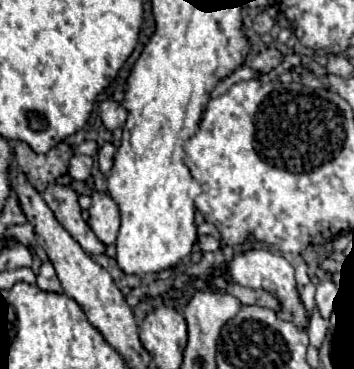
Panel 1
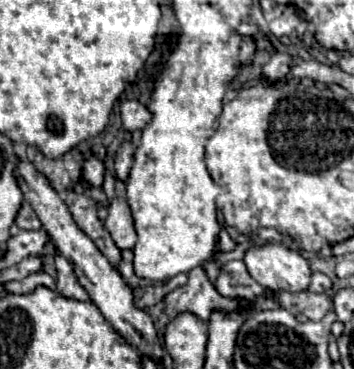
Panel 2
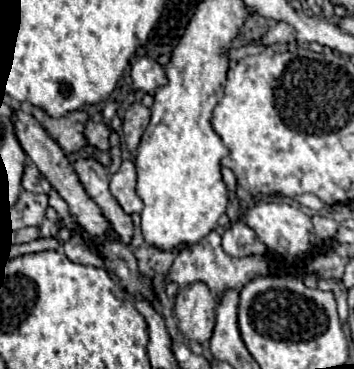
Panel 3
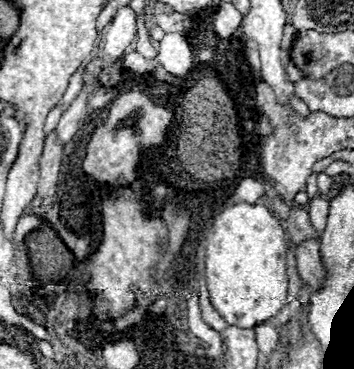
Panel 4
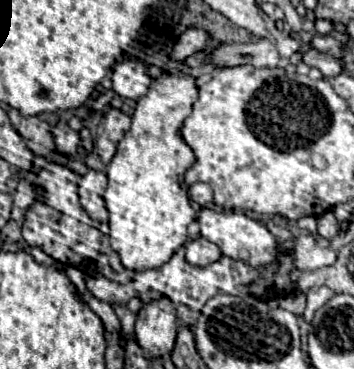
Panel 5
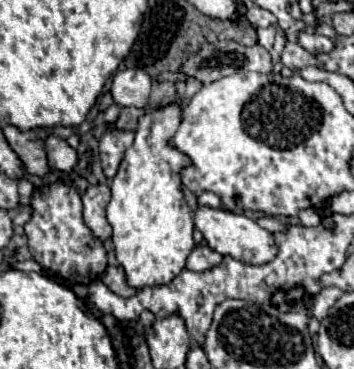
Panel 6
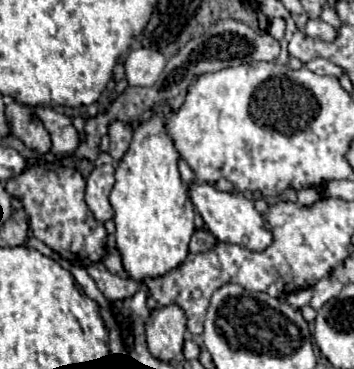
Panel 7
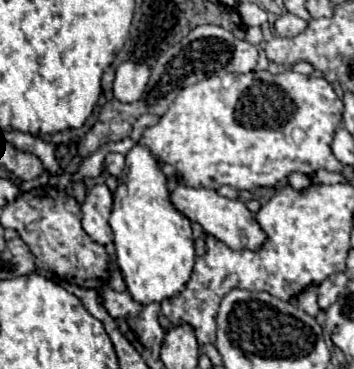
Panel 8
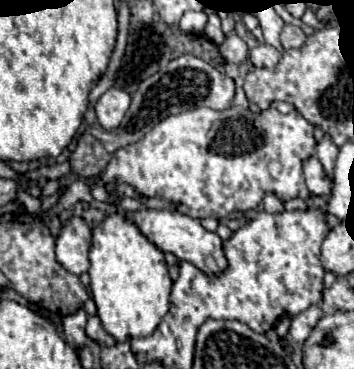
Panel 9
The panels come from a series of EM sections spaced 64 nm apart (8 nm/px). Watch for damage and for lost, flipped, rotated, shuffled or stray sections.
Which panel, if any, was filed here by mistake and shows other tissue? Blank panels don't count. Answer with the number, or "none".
4

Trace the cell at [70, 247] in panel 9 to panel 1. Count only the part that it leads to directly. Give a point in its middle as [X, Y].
[104, 216]

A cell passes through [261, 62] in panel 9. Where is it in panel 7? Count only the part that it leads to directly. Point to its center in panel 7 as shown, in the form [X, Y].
[316, 29]

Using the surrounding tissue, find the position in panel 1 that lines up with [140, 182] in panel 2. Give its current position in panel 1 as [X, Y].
[121, 179]

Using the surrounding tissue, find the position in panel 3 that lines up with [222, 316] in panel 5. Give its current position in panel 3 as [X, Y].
[259, 302]

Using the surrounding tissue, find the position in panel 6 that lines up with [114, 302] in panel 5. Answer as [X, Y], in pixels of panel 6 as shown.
[124, 313]

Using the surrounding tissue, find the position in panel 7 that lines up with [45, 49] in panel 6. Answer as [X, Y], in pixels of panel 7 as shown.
[56, 27]

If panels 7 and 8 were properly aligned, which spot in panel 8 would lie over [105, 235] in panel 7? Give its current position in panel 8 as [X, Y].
[107, 255]

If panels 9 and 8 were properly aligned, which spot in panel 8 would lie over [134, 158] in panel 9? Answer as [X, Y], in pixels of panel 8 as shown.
[156, 130]

